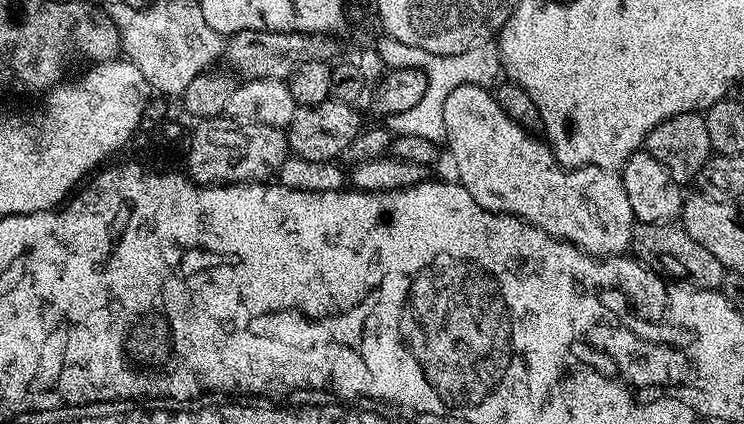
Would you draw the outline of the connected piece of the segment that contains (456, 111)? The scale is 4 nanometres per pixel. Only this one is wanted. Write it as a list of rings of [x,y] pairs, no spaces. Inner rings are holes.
[[[463,84],[458,90],[450,90],[442,106],[444,140],[452,151],[456,163],[458,183],[478,202],[491,212],[504,212],[517,216],[533,228],[557,236],[581,248],[588,256],[603,258],[618,256],[629,251],[632,242],[634,217],[630,210],[630,198],[626,198],[626,186],[622,186],[619,171],[598,166],[564,168],[556,161],[556,155],[543,139],[535,140],[533,133],[514,122],[498,106],[495,95],[487,88]]]

